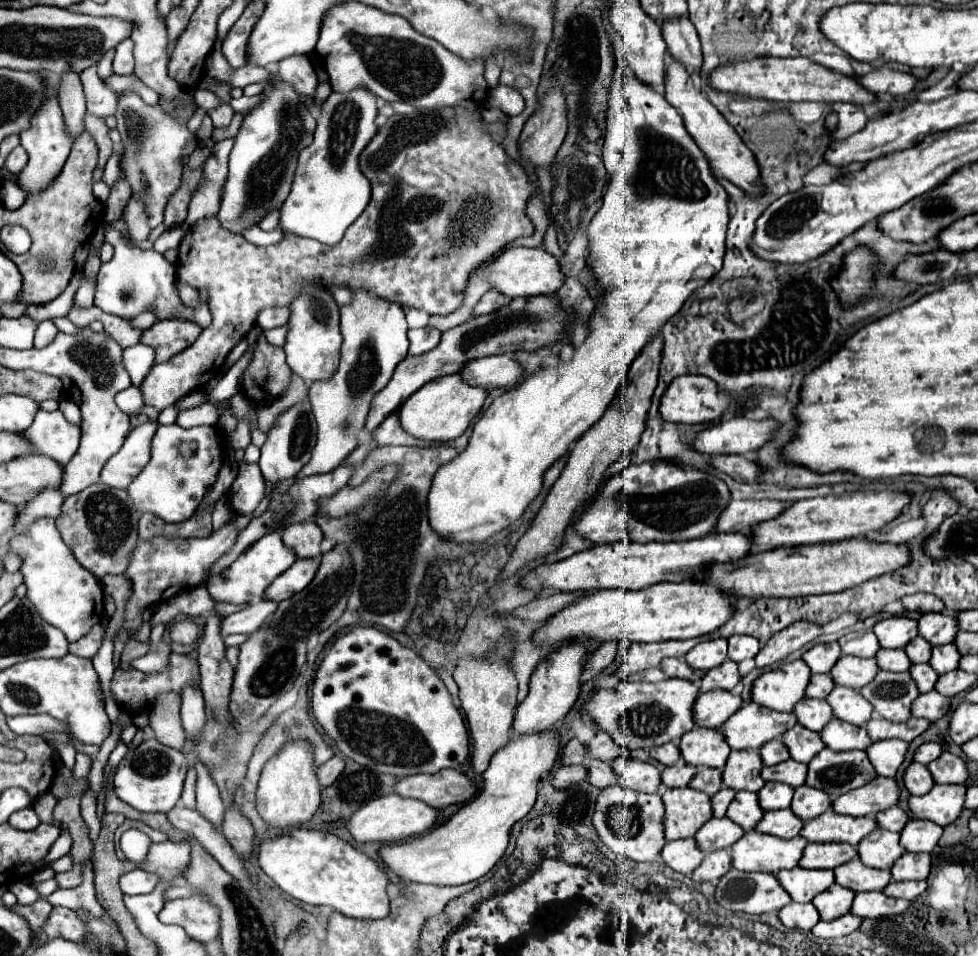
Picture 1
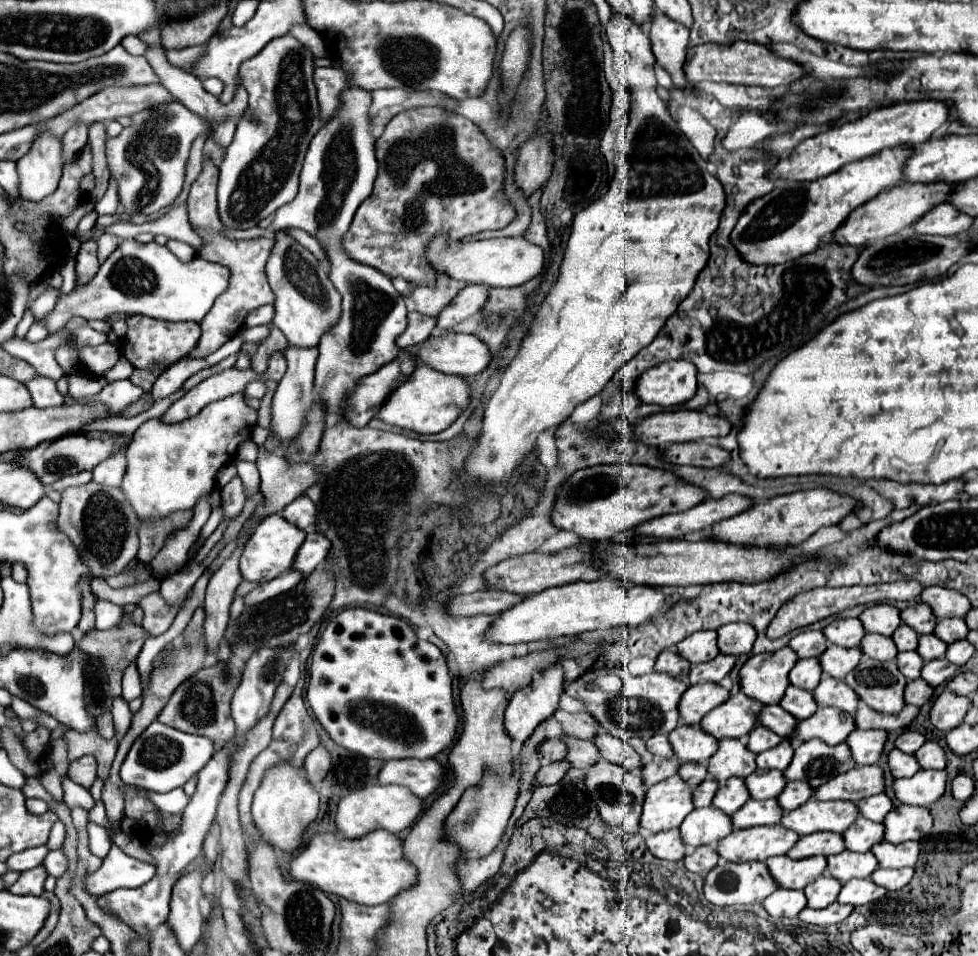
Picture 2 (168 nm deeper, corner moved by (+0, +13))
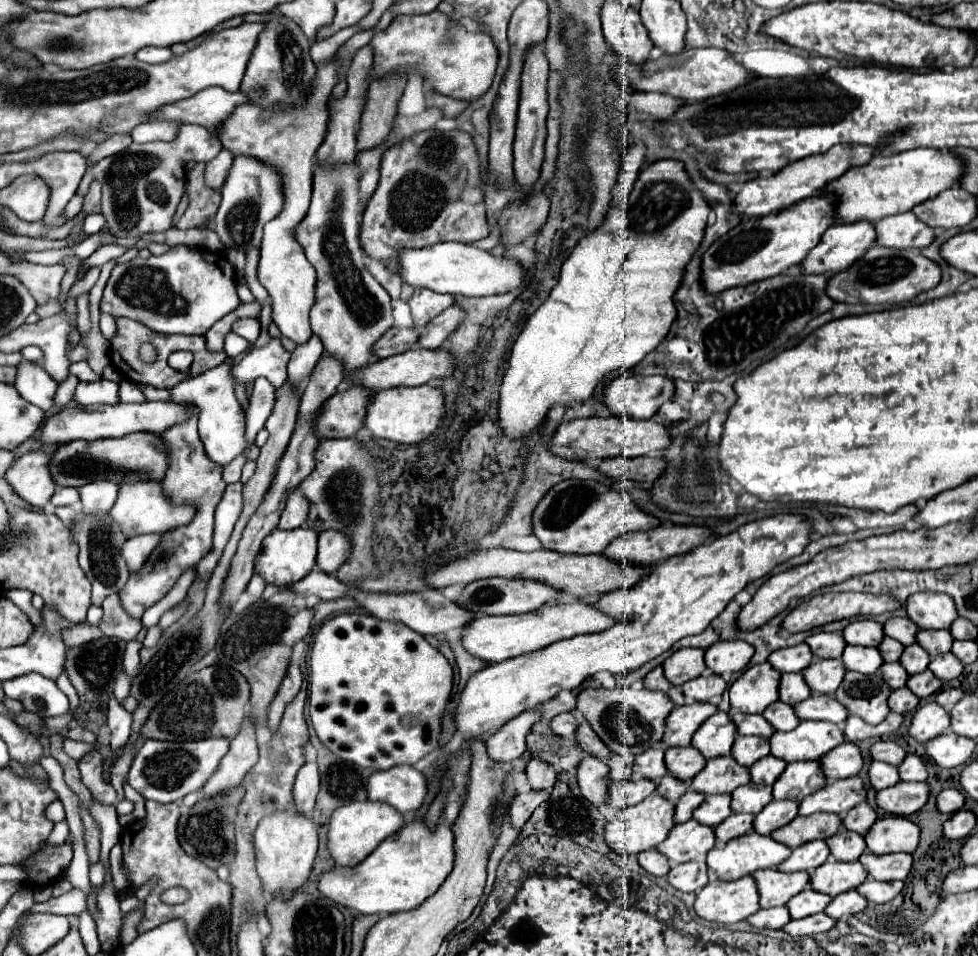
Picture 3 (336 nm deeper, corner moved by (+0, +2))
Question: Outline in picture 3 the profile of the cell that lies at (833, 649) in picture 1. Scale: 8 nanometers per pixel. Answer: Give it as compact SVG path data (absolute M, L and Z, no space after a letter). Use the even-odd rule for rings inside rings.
M798 644L792 648L782 648L770 654L768 662L780 672L802 672L808 664L812 664L814 654L810 652L808 644Z

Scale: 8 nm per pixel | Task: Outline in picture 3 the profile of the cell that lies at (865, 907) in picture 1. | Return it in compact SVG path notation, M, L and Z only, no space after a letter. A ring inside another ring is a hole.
M850 890L850 892L844 892L844 894L838 894L830 904L828 908L824 910L828 916L834 916L836 920L842 918L844 914L858 914L858 912L864 912L868 908L868 900L856 892L856 890Z

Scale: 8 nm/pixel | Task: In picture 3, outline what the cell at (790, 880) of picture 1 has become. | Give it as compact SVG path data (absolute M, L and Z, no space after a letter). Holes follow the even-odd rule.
M766 868L754 872L758 892L760 892L760 906L772 908L772 906L784 906L790 898L794 898L798 892L802 892L810 884L808 872L794 872L784 874L776 868Z

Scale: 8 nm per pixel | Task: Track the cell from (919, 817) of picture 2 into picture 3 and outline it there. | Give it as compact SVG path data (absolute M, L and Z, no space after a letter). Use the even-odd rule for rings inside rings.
M890 816L880 818L866 834L868 850L874 854L892 854L892 852L914 852L918 848L920 828L904 818L904 816Z

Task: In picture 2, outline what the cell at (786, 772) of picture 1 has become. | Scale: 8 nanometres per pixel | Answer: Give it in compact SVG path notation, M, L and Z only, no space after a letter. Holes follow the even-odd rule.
M782 741L778 747L772 747L756 757L758 769L778 769L784 771L790 765L790 757L794 757L794 749L788 741Z

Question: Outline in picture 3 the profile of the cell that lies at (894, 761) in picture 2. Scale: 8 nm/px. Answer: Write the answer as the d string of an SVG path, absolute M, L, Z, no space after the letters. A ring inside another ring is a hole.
M872 762L868 776L870 776L870 784L876 790L890 788L892 784L898 784L900 782L898 768L896 766L890 766L890 764L882 764L882 762Z

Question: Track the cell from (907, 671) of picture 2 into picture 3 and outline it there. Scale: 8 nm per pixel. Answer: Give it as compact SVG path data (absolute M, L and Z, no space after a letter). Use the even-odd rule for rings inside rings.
M894 662L894 664L882 664L882 674L884 674L884 680L890 684L890 688L902 688L906 684L906 680L910 678L908 672L904 672L902 664L900 662Z

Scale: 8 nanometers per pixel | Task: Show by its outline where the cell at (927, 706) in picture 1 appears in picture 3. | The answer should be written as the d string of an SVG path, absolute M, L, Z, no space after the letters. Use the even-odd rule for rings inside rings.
M898 688L890 694L888 698L888 704L890 704L890 710L892 712L900 712L900 714L906 714L906 712L912 712L916 710L916 706L920 704L920 698L914 696L914 692L910 692L910 688Z

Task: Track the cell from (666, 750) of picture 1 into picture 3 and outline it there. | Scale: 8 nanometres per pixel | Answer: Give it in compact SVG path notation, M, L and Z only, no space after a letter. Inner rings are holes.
M650 748L636 756L634 772L638 772L642 778L658 782L662 776L666 776L666 764L664 764L664 750L662 748Z

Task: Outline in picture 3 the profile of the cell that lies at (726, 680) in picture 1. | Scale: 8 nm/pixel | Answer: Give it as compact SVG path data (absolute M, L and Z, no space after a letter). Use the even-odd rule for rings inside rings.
M706 672L686 684L682 684L682 692L688 702L698 700L698 702L708 702L712 696L722 694L726 690L726 680L714 672Z

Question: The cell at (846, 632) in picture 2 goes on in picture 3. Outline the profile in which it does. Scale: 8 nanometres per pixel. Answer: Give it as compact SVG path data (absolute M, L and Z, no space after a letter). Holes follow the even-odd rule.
M816 632L806 638L806 644L810 646L816 658L840 658L846 648L842 632Z

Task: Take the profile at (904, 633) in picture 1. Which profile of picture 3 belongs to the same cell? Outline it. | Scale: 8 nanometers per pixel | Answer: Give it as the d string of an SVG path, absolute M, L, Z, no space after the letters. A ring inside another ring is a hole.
M856 620L844 628L844 640L848 644L878 646L886 634L882 634L882 624L876 620Z

